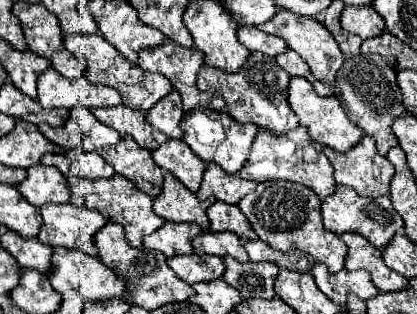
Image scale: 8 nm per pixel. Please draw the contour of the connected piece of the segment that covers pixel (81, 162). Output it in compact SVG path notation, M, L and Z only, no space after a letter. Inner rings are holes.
M71 149L68 151L71 159L69 175L73 177L85 177L85 179L111 179L115 171L111 165L105 163L105 159L95 151L83 151L83 149Z

